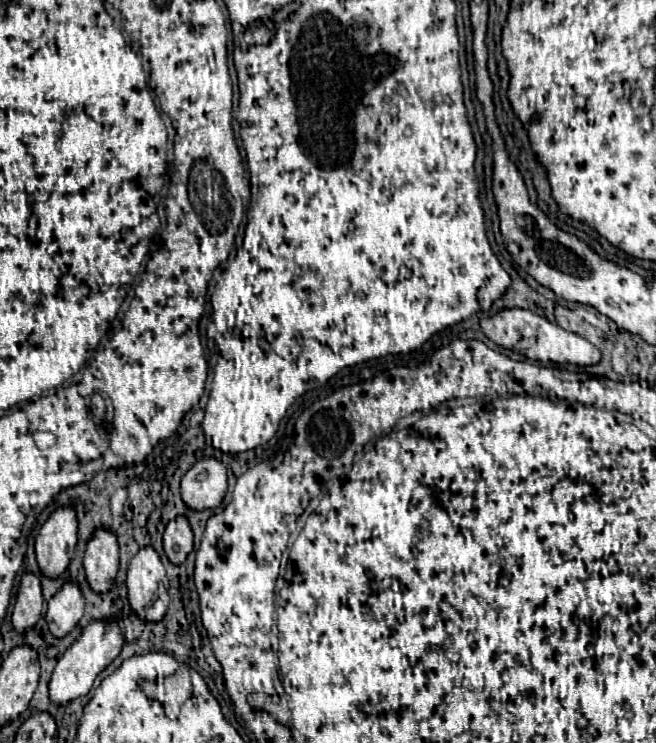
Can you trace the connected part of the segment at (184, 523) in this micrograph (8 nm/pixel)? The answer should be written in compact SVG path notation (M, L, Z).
M177 516L171 520L163 534L165 554L173 564L183 564L187 554L193 550L193 530L185 516Z

